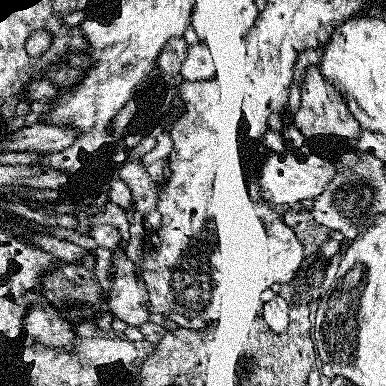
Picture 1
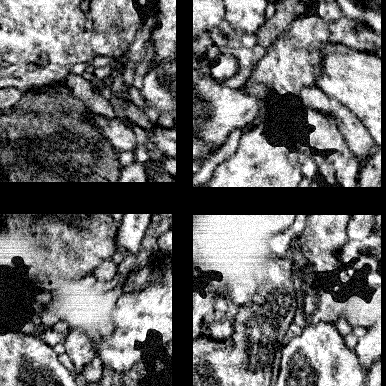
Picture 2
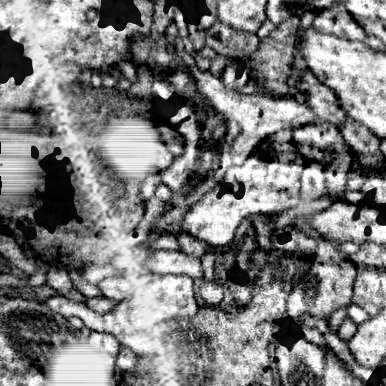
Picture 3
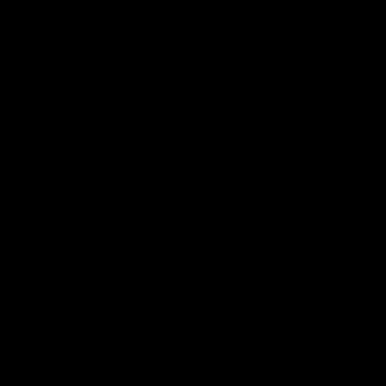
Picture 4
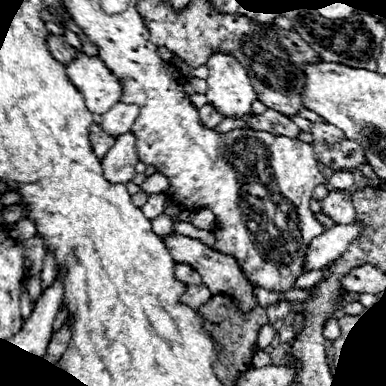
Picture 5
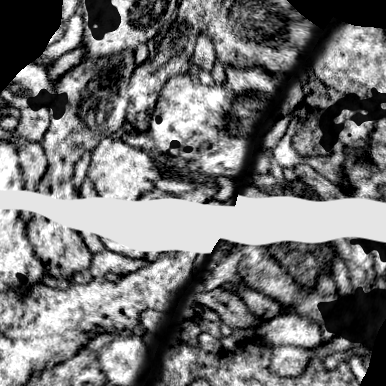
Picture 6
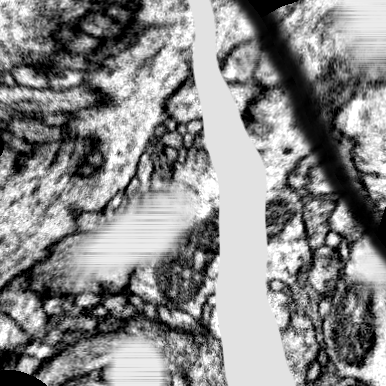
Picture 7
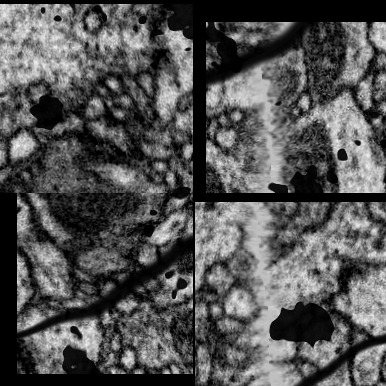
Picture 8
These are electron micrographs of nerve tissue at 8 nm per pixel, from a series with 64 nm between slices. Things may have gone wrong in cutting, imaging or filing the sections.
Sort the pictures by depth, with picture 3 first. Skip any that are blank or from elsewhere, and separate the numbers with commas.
3, 2, 8, 6, 1, 7, 5

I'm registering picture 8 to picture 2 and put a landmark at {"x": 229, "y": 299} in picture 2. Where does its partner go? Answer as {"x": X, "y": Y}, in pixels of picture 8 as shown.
{"x": 231, "y": 100}

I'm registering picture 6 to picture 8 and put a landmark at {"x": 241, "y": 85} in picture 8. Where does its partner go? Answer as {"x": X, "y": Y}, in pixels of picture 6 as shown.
{"x": 188, "y": 109}

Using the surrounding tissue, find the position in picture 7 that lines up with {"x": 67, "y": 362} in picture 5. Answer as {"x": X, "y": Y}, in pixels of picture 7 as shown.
{"x": 14, "y": 148}

